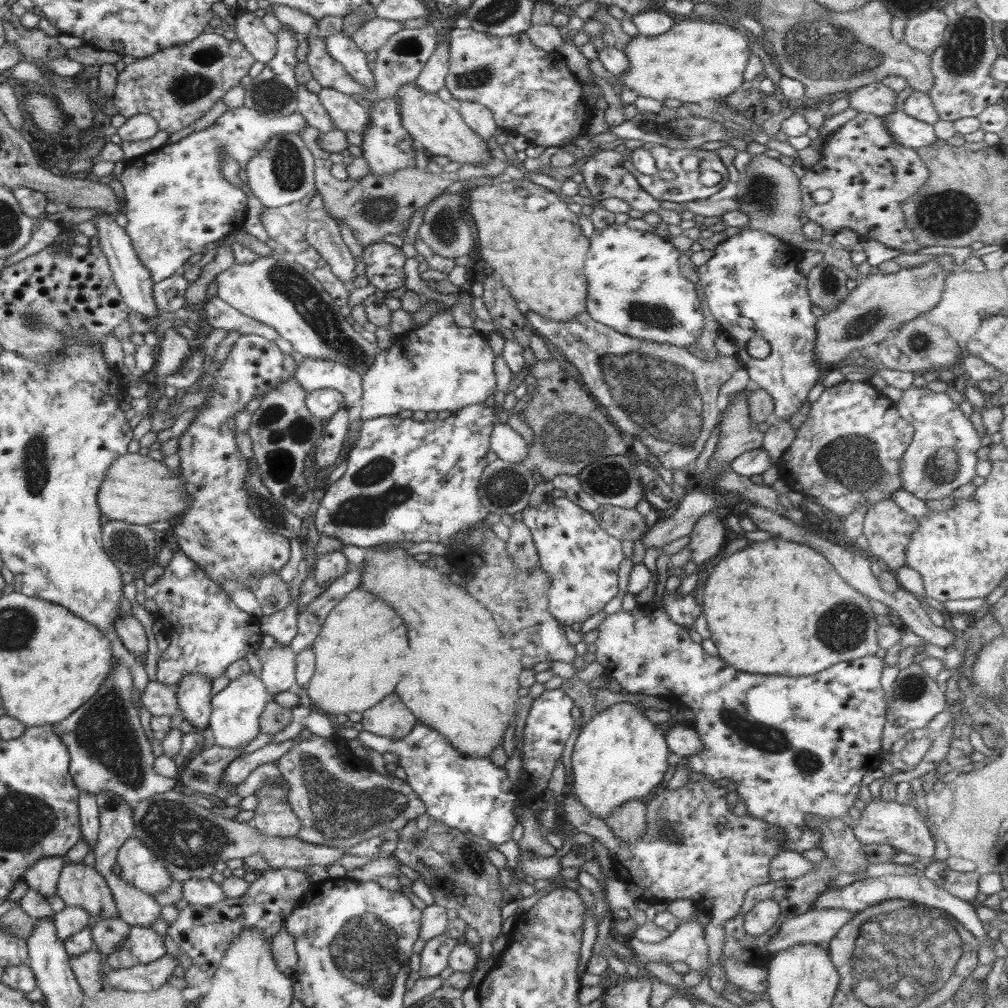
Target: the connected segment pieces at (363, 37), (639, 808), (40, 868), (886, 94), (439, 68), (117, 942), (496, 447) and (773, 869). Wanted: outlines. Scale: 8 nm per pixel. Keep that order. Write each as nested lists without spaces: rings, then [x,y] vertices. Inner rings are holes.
[[[376,17],[365,22],[364,26],[361,26],[360,30],[355,30],[350,37],[362,52],[369,53],[384,46],[390,36],[402,29],[405,29],[403,21]]]
[[[637,798],[621,804],[604,820],[612,833],[624,843],[636,843],[646,829],[646,800]]]
[[[62,856],[40,858],[22,874],[23,880],[30,889],[40,893],[42,897],[54,896],[64,864]]]
[[[882,80],[861,86],[850,92],[849,106],[858,112],[886,116],[894,111],[898,92],[884,86]]]
[[[440,41],[436,50],[430,54],[422,72],[415,83],[427,93],[437,94],[445,85],[445,78],[449,73],[449,44]]]
[[[119,916],[112,918],[100,917],[100,921],[91,928],[91,937],[94,939],[94,950],[103,955],[110,955],[116,948],[123,945],[127,939],[131,926],[126,924]]]
[[[499,423],[493,425],[490,437],[491,451],[498,455],[498,458],[506,462],[528,462],[528,444],[522,435],[514,431],[508,424]]]
[[[786,851],[776,854],[770,864],[770,882],[792,881],[812,871],[816,864],[803,858],[800,853]]]

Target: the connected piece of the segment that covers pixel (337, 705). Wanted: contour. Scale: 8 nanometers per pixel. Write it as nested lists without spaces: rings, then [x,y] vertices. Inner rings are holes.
[[[361,585],[330,610],[311,649],[315,654],[315,671],[309,680],[307,702],[315,710],[336,715],[363,713],[372,708],[396,692],[400,668],[408,668],[408,638],[404,624],[390,606]]]

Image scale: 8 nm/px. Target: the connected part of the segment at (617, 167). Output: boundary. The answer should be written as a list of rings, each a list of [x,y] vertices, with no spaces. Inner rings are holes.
[[[597,150],[597,152],[590,153],[589,159],[579,169],[583,173],[584,186],[590,191],[591,197],[598,201],[610,197],[621,198],[634,210],[640,210],[644,214],[648,212],[657,213],[660,210],[661,201],[656,200],[640,186],[640,183],[632,176],[632,173],[623,167],[624,161],[622,154],[615,152],[615,150]],[[596,176],[604,176],[606,182],[598,185]]]

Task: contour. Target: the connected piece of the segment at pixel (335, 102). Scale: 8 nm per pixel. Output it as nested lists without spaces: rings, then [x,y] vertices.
[[[322,87],[317,95],[336,129],[358,132],[358,134],[362,134],[364,129],[367,129],[369,125],[367,108],[354,101],[349,94]]]

